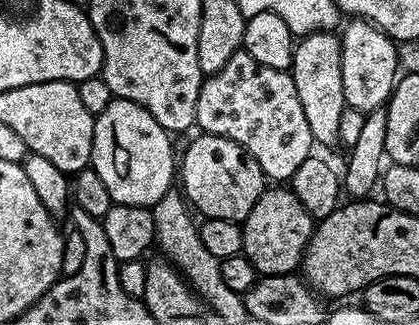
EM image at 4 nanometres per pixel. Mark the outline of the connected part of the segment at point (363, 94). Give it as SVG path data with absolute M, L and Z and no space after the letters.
M352 18L347 28L344 26L341 31L342 47L341 53L341 80L344 86L344 101L346 106L357 109L361 112L377 111L391 98L395 90L397 76L401 68L398 61L398 46L380 29L364 19Z

